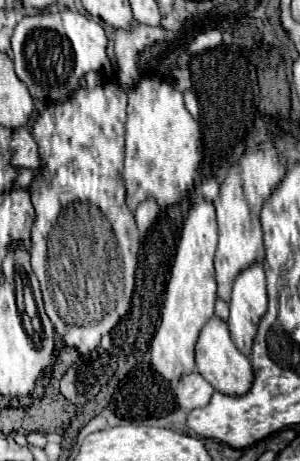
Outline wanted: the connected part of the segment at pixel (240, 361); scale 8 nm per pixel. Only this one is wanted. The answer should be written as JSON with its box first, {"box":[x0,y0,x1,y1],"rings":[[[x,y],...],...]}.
{"box":[195,318,253,396],"rings":[[[211,318],[197,340],[195,348],[195,360],[197,360],[197,372],[219,392],[225,392],[227,396],[243,396],[249,392],[249,384],[253,384],[253,368],[247,356],[243,356],[237,346],[233,344],[229,336],[229,328],[219,318]]]}

